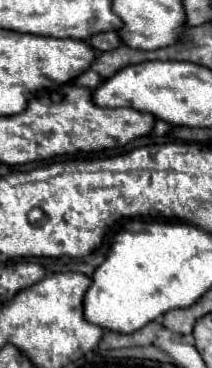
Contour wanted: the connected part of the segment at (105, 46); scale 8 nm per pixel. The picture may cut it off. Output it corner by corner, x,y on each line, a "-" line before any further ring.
103,32
103,34
95,34
89,44
97,50
97,52
107,52
113,48
119,48
123,44
121,36
117,32

